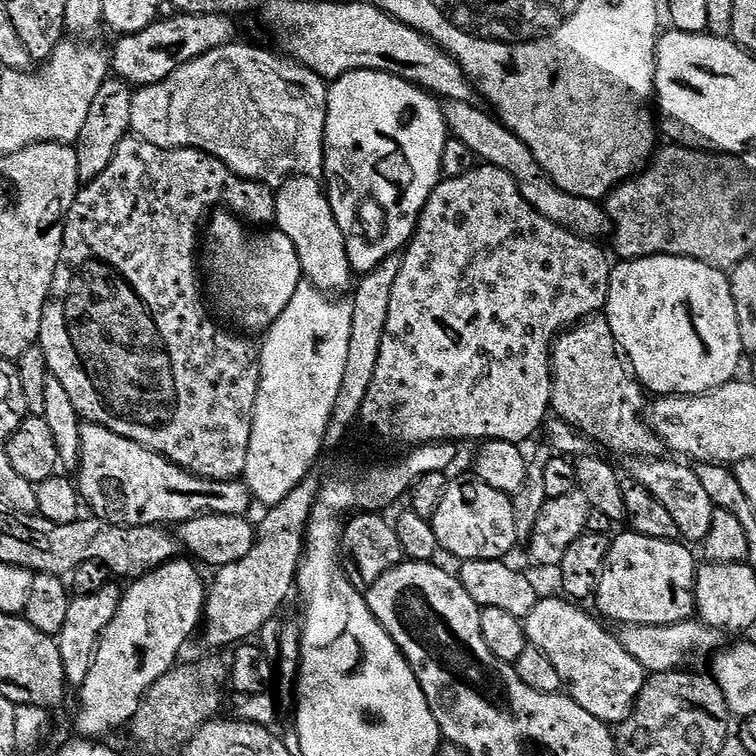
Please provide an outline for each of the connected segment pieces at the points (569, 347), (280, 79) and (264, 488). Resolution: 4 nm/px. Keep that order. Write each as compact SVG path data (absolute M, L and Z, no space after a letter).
M597 314L580 321L579 324L559 333L552 345L552 407L559 419L568 423L589 441L601 444L608 452L623 458L656 458L661 455L662 445L646 422L645 389L636 378L628 356L622 350L614 330L610 330L607 316Z
M233 42L222 46L218 50L210 50L194 62L186 62L186 66L178 66L174 74L162 78L162 82L154 82L145 88L137 88L132 93L132 105L130 106L131 131L140 136L146 143L162 148L197 148L199 152L210 154L218 158L227 166L234 176L241 176L243 180L256 180L260 184L279 186L292 176L315 176L324 175L324 131L326 130L326 114L328 113L328 89L329 85L318 74L311 72L306 66L302 66L279 51L271 52L268 48L255 48L252 44L240 44Z
M302 282L298 290L294 290L294 298L290 298L286 310L282 310L282 314L278 314L275 322L263 333L264 345L261 343L258 348L260 385L250 430L250 454L246 454L246 470L242 477L257 505L271 506L282 502L282 498L286 498L294 486L309 476L320 452L325 451L324 435L334 402L338 399L338 389L342 387L346 357L350 350L351 313L351 299L333 298L321 288Z

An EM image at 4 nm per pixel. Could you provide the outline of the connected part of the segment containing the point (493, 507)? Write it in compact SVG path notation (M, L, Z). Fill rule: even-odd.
M475 475L460 476L449 479L446 494L442 494L442 502L431 518L434 534L438 534L441 549L452 556L457 556L457 561L466 560L504 560L507 552L518 544L516 538L516 523L514 522L514 506L512 497L505 492L494 490L494 486L486 486L486 482L476 479Z

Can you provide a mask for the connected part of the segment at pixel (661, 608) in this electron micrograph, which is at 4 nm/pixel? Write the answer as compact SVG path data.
M624 530L617 540L613 539L608 545L608 553L606 554L606 566L602 570L602 578L598 582L598 590L594 597L594 604L600 607L599 615L605 621L617 620L617 625L625 624L681 624L683 620L693 619L696 610L696 570L698 560L692 557L693 550L687 543L677 542L674 540L659 540L658 538L646 538L642 534L631 530Z

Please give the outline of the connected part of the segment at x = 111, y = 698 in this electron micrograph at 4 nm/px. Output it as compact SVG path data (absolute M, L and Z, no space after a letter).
M177 558L161 568L154 569L133 580L127 585L120 597L120 605L106 630L100 636L96 646L94 666L90 666L90 674L86 674L86 682L79 685L80 713L76 716L76 728L81 737L104 738L107 732L115 728L131 725L134 714L140 705L140 699L162 678L162 674L172 671L181 659L180 651L184 643L192 636L192 631L199 629L204 615L204 597L206 580L200 577L201 569L191 559Z

